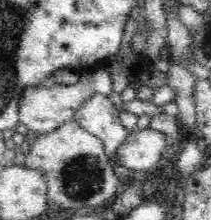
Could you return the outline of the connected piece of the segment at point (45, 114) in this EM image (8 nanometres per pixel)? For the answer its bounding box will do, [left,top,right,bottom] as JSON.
[18,67,113,134]

